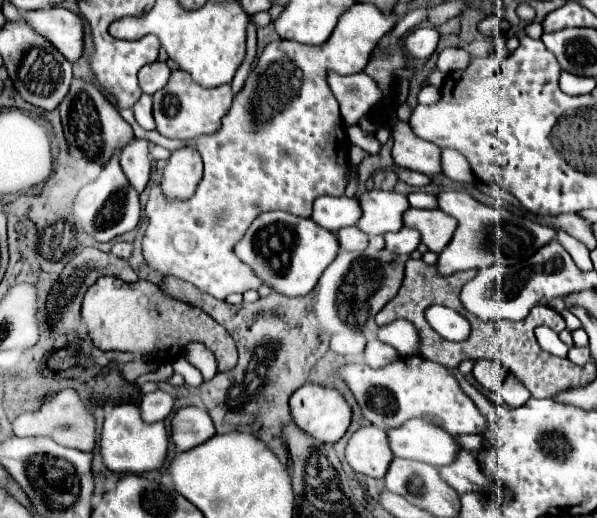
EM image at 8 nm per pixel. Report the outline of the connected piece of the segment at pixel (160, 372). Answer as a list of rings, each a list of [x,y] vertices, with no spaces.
[[[171,364],[161,365],[157,371],[149,372],[146,376],[140,376],[138,380],[136,380],[136,384],[138,386],[142,386],[144,382],[154,381],[154,382],[164,382],[167,381],[174,373],[173,366]]]

